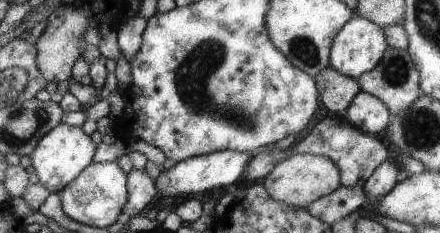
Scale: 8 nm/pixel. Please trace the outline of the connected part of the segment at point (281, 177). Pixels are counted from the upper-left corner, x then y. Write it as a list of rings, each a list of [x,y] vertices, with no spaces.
[[[296,153],[278,163],[271,175],[264,179],[263,185],[273,199],[296,208],[308,208],[308,205],[326,195],[331,195],[342,186],[341,172],[339,165],[332,159],[320,155]]]

